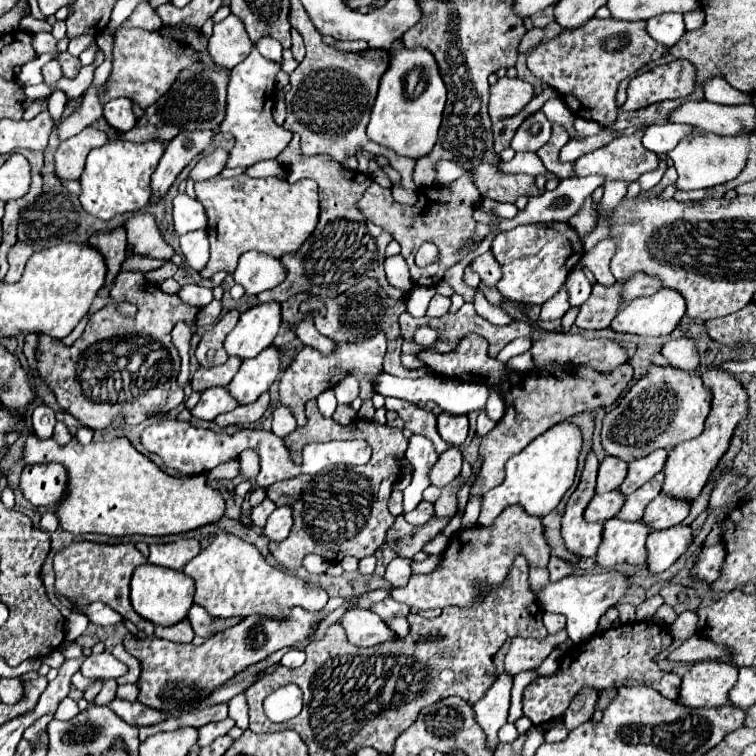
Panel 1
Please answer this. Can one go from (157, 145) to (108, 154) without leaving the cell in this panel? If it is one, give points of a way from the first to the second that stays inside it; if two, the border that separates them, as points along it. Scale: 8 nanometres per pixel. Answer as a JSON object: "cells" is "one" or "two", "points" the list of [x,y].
{"cells":"one","points":[[140,160]]}

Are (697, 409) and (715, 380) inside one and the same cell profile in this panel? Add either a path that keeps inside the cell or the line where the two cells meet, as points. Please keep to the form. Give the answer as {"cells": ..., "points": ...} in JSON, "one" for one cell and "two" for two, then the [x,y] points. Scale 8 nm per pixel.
{"cells":"two","points":[[669,451],[672,451],[678,444],[686,440],[697,438],[704,431],[705,421],[710,413],[712,391],[704,384],[702,378]]}

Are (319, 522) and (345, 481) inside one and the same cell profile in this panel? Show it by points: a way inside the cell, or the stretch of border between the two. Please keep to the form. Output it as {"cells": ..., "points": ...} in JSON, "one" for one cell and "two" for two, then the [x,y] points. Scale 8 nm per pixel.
{"cells":"one","points":[[332,504]]}

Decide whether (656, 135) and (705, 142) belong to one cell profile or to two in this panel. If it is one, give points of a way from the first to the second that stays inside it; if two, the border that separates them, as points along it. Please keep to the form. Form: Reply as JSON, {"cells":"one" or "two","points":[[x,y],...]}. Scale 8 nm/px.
{"cells":"two","points":[[667,154],[668,152],[671,152],[684,138],[687,138],[691,134],[699,132],[700,130]]}

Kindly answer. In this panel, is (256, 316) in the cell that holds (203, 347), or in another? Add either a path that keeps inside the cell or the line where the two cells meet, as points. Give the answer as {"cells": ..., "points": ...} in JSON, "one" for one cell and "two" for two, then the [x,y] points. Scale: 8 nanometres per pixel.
{"cells":"two","points":[[229,356],[225,351],[223,343],[226,336],[238,324],[241,314]]}

